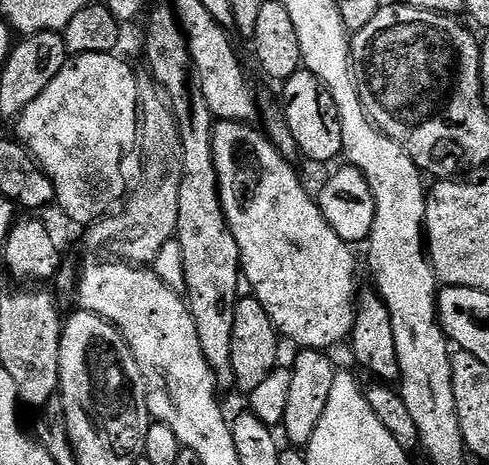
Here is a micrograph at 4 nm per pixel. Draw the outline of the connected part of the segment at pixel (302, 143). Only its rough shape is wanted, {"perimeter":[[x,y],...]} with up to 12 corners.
{"perimeter":[[304,67],[285,78],[280,108],[310,161],[343,156],[332,91]]}

